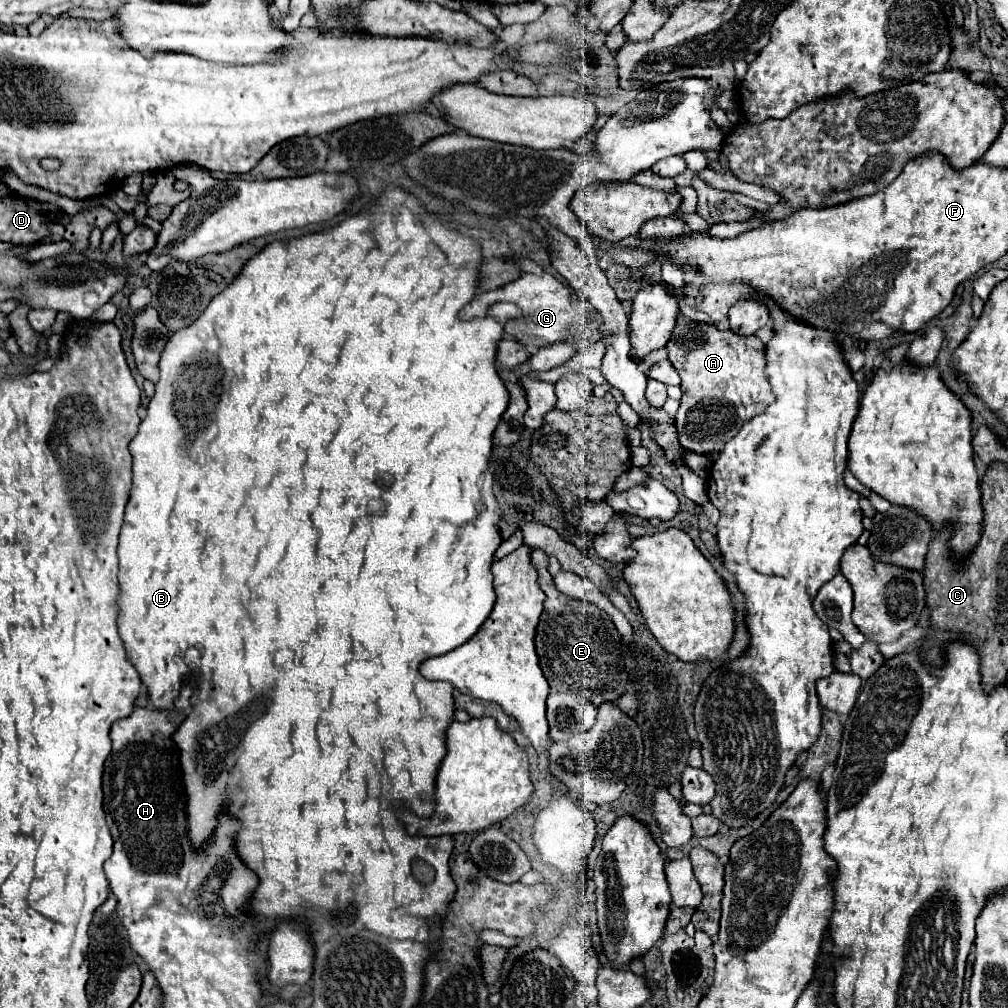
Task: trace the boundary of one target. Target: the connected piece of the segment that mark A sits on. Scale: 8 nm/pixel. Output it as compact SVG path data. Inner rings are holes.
M677 323L665 345L669 361L681 377L681 405L675 415L681 445L687 451L709 455L719 453L739 429L775 401L765 379L765 345L759 337L743 337L733 331L719 331L709 323Z

